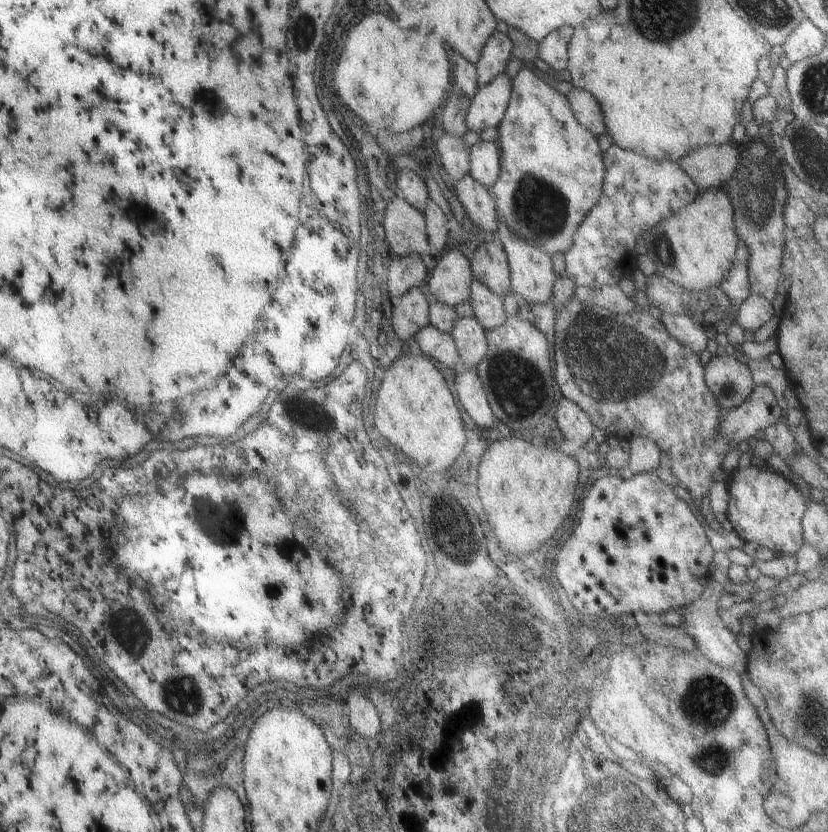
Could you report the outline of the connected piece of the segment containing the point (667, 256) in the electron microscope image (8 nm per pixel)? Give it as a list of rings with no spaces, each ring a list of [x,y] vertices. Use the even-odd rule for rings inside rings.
[[[721,188],[700,190],[693,202],[651,226],[643,242],[656,273],[685,290],[715,288],[729,272],[739,238],[735,234],[733,208]]]

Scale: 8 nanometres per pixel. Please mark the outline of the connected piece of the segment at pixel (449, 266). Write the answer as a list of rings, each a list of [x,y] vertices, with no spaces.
[[[447,250],[436,258],[435,268],[423,285],[425,295],[451,308],[467,302],[473,279],[467,258],[459,250]]]

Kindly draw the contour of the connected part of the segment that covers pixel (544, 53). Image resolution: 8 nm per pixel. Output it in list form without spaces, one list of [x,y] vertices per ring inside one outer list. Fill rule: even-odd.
[[[569,25],[560,26],[538,42],[537,58],[549,66],[550,73],[556,74],[566,68],[567,43],[573,29]]]

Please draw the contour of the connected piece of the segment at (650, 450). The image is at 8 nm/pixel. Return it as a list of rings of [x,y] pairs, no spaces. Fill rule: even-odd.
[[[634,436],[627,440],[629,443],[629,452],[627,468],[631,474],[649,472],[649,470],[658,470],[662,464],[659,458],[660,448],[649,438]]]

